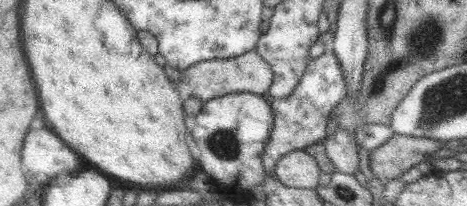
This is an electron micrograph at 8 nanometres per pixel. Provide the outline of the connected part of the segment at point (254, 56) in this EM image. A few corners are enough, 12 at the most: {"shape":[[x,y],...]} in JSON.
{"shape":[[257,50],[183,70],[180,92],[204,102],[262,95],[275,80]]}

